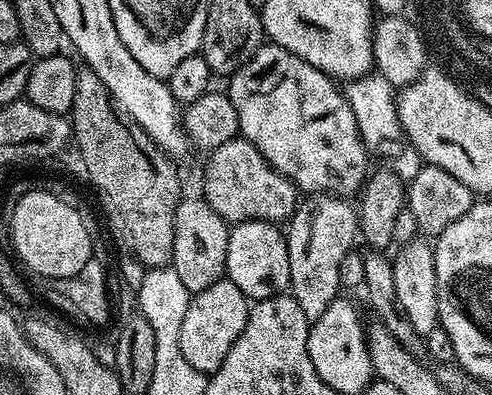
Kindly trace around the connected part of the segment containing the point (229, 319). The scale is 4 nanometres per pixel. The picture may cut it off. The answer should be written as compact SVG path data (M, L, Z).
M227 277L214 281L210 289L195 292L188 300L186 318L182 320L182 334L178 340L178 345L182 345L182 357L203 375L209 376L218 370L222 361L226 361L226 353L230 353L230 345L238 341L238 333L246 329L249 306L247 296Z

